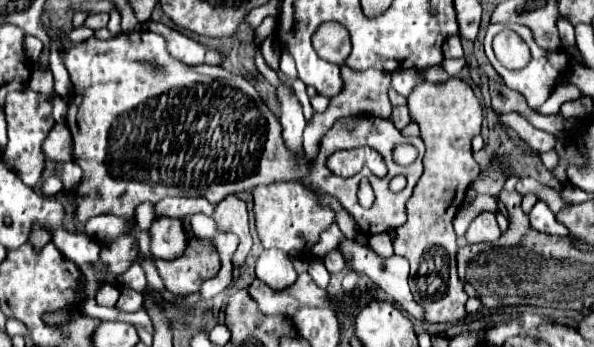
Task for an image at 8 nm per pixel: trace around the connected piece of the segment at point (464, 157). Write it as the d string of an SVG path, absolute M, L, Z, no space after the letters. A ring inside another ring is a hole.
M450 78L444 86L422 82L406 98L410 120L420 126L420 138L426 144L424 172L406 202L408 222L396 230L394 252L408 258L410 276L422 276L420 286L434 286L418 300L426 308L428 322L460 322L466 318L466 292L456 274L456 234L452 220L464 202L464 192L480 174L480 166L472 158L470 140L480 134L482 106L470 88L460 78ZM450 218L450 222L448 222Z

